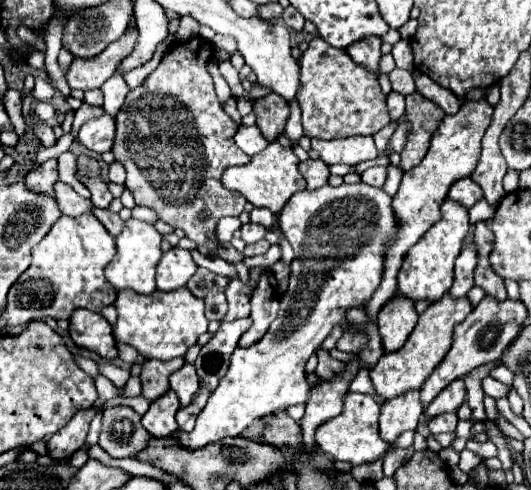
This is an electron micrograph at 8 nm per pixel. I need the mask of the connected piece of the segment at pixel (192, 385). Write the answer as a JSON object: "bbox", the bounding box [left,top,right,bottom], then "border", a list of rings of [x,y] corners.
{"bbox":[170,364,198,406],"border":[[[184,364],[178,372],[174,372],[170,376],[170,388],[178,394],[180,404],[188,406],[190,400],[194,398],[194,394],[198,392],[198,376],[196,376],[196,368],[192,364]]]}

